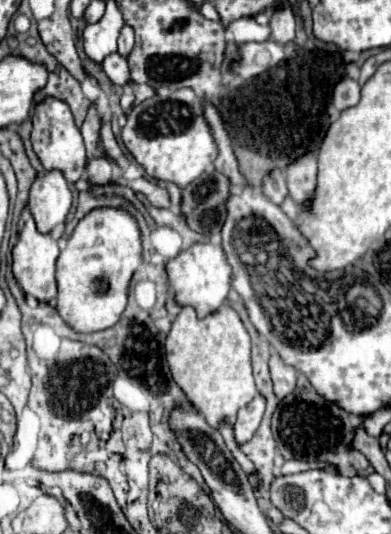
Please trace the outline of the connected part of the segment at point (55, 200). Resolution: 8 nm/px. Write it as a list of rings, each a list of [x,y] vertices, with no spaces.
[[[50,170],[38,176],[30,188],[30,212],[40,232],[52,232],[54,226],[66,220],[72,208],[72,192],[60,170]]]

